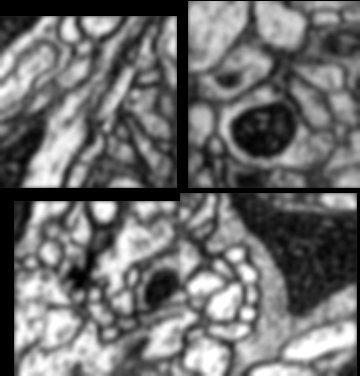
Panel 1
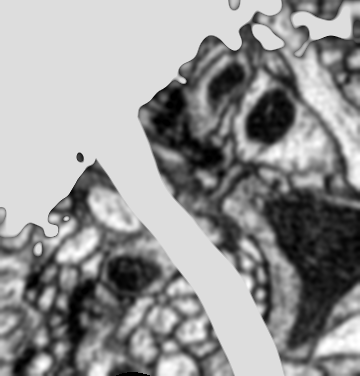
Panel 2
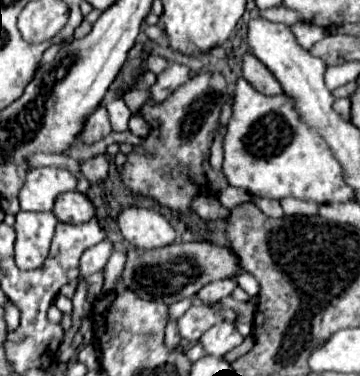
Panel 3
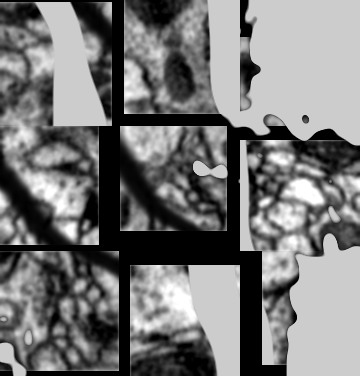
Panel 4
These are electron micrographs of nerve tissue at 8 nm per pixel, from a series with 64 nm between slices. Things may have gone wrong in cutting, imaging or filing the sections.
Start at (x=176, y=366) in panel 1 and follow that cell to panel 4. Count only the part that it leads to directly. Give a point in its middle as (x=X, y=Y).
(x=333, y=193)

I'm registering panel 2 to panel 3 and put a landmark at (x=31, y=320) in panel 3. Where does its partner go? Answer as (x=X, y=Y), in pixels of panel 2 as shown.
(x=5, y=306)

